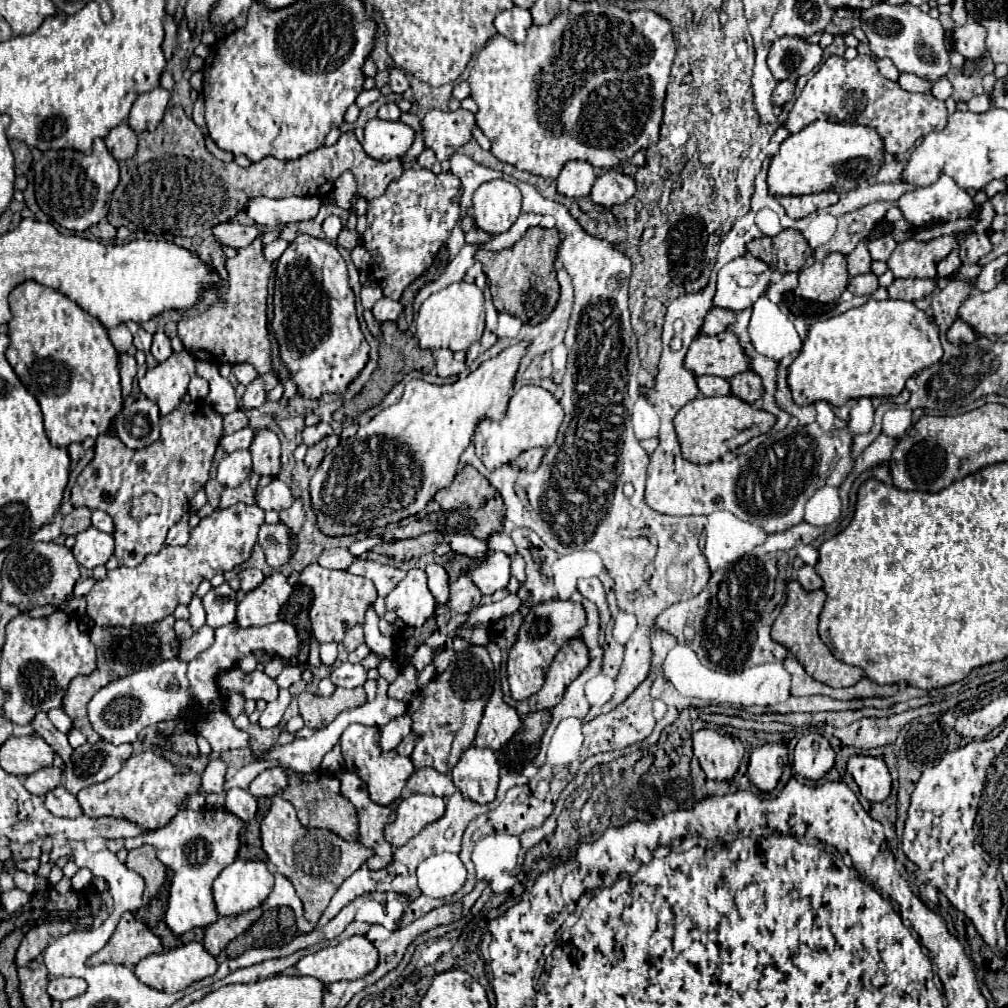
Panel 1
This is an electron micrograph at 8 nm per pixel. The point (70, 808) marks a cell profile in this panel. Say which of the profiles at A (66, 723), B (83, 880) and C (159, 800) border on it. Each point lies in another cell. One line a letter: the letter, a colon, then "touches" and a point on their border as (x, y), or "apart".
A: apart
B: apart
C: touches (79, 803)

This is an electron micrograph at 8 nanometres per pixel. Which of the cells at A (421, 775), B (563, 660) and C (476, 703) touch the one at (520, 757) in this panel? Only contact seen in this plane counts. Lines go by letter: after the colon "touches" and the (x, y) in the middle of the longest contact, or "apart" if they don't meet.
A: apart
B: touches (535, 710)
C: apart

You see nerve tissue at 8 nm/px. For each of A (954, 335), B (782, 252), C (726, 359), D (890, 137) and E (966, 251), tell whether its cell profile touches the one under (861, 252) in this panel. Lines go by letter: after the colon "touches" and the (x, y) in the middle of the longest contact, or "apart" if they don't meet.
A: apart
B: apart
C: apart
D: apart
E: apart

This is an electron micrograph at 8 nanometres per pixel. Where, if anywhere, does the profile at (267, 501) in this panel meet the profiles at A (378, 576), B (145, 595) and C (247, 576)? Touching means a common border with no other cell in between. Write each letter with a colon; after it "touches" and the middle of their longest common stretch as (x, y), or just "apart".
A: apart
B: touches (259, 506)
C: apart

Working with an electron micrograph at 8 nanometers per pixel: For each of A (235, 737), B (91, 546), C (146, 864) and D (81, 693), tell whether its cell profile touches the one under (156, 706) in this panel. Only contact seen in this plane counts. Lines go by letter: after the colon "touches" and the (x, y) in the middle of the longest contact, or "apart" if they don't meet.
A: touches (187, 690)
B: apart
C: apart
D: touches (111, 682)

